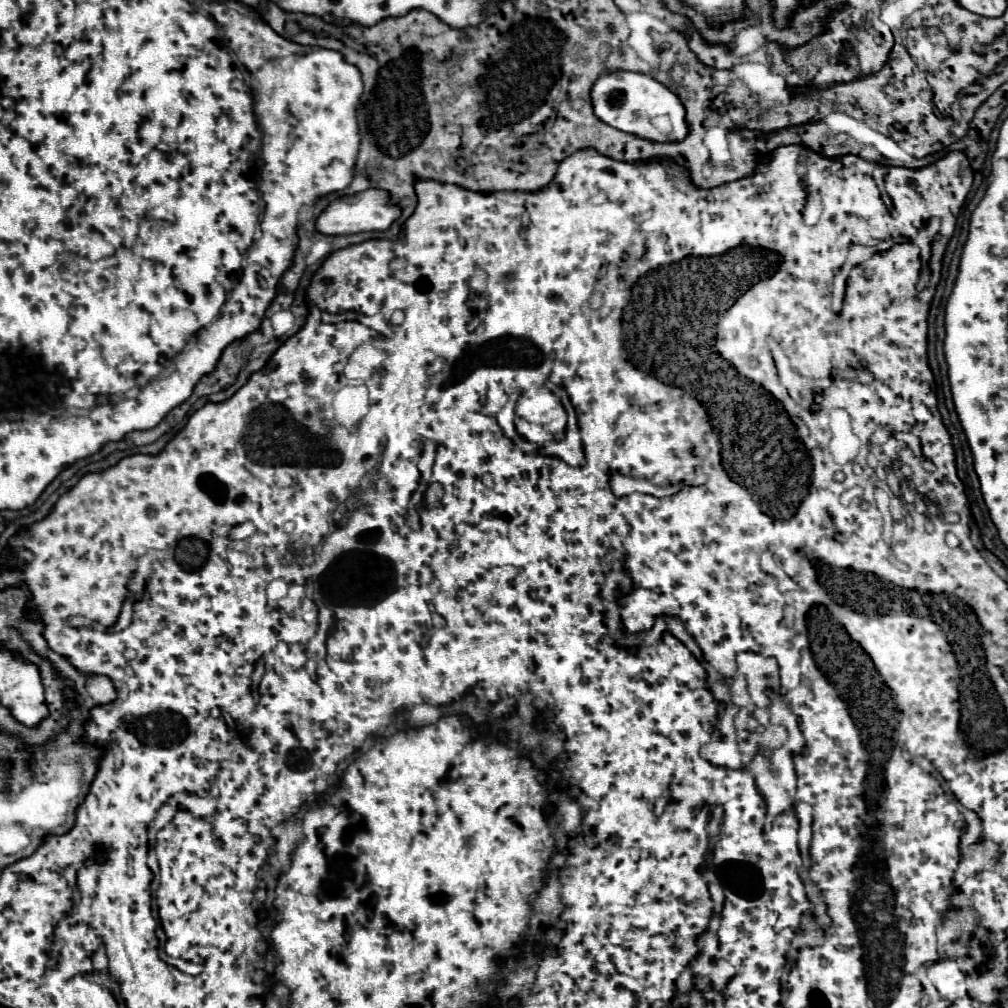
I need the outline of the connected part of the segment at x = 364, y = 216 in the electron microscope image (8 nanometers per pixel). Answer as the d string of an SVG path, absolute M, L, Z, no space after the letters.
M370 188L366 192L358 192L354 196L342 196L334 200L326 212L318 218L316 228L322 234L336 236L336 234L356 234L356 232L372 232L372 230L388 230L396 218L400 218L402 206L392 202L390 192L380 188Z

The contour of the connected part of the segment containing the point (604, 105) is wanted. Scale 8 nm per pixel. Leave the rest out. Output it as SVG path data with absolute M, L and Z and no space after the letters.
M624 70L602 74L592 86L592 106L594 114L602 122L650 142L682 142L690 134L686 124L686 110L682 108L678 96L646 74Z

